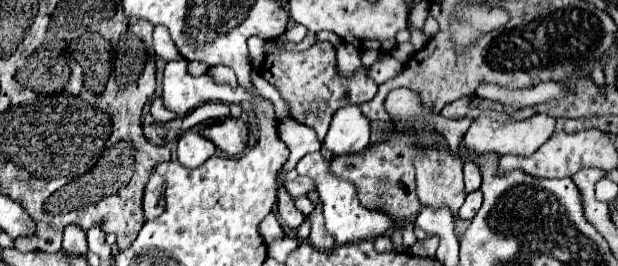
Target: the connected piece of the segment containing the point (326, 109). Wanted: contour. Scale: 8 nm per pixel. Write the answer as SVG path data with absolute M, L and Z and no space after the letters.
M317 42L311 50L305 52L275 52L263 62L261 76L273 84L281 98L289 104L291 118L303 126L313 128L319 142L325 140L335 110L347 104L369 102L377 94L377 84L367 76L367 70L357 70L351 76L341 76L337 72L335 48L329 42Z

